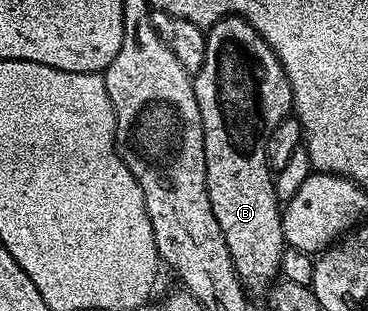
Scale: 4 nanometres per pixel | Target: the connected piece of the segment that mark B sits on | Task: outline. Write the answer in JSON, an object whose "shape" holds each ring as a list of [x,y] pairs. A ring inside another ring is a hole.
{"shape":[[[228,16],[222,17],[215,25],[209,26],[206,35],[206,62],[200,71],[193,74],[194,94],[196,103],[200,107],[200,119],[204,127],[204,161],[206,163],[206,190],[208,199],[212,203],[212,215],[216,215],[216,223],[220,223],[220,231],[224,231],[224,243],[228,243],[228,251],[232,255],[232,263],[236,267],[238,277],[242,281],[242,287],[247,294],[254,293],[265,294],[267,290],[274,285],[276,278],[279,276],[280,259],[282,250],[286,248],[286,236],[282,234],[282,214],[278,200],[278,192],[274,190],[275,174],[270,168],[268,160],[268,150],[270,148],[270,135],[274,128],[282,122],[285,117],[291,116],[294,100],[292,99],[292,87],[288,83],[288,75],[284,75],[284,67],[280,59],[272,51],[272,47],[262,37],[259,29],[252,27],[244,20],[243,17]]]}

